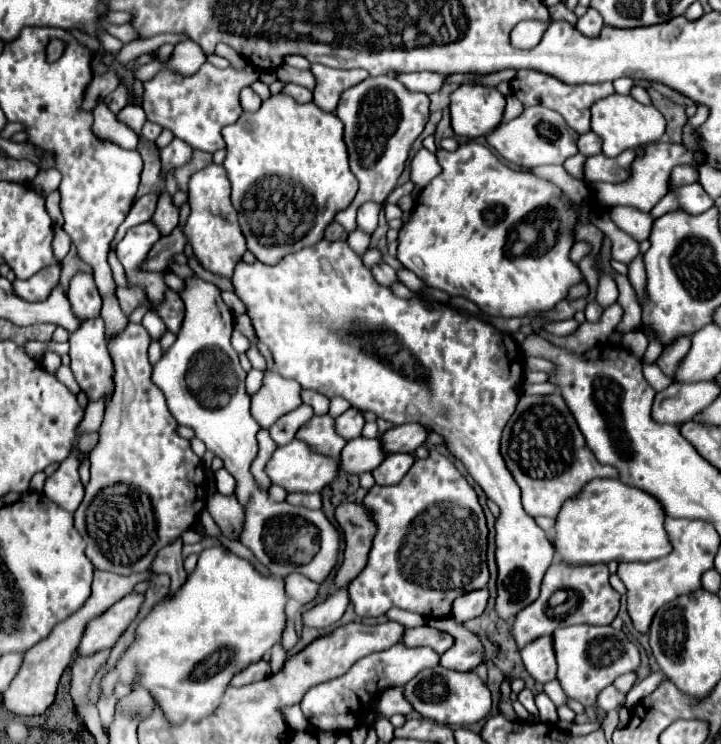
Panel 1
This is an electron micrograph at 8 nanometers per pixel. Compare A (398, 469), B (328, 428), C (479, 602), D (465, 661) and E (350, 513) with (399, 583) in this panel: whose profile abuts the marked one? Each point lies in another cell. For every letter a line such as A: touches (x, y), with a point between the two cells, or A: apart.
A: touches (400, 480)
B: apart
C: touches (462, 595)
D: touches (439, 618)
E: touches (372, 540)

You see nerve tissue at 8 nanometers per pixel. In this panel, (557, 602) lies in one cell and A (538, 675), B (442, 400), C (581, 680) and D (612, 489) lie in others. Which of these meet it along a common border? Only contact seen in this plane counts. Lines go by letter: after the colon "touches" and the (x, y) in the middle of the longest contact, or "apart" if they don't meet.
A: touches (534, 639)
B: touches (539, 591)
C: touches (580, 624)
D: touches (580, 564)

